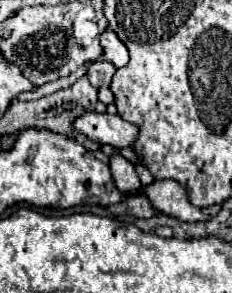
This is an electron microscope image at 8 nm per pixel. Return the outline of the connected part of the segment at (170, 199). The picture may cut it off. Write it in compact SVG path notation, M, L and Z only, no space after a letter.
M156 180L144 188L144 194L150 198L156 210L174 216L182 222L212 220L212 216L204 214L200 206L194 206L188 200L188 192L184 192L184 186L176 184L176 180Z

